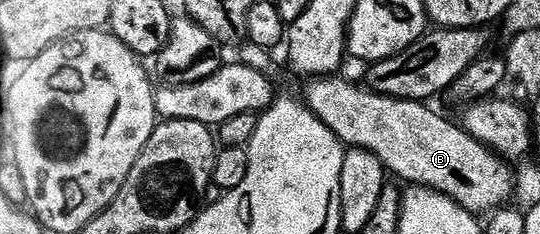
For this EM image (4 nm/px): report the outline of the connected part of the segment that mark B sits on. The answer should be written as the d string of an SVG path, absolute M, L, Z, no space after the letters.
M315 77L307 87L305 102L310 111L348 148L359 148L373 153L383 162L386 170L404 179L404 184L430 187L448 195L457 205L469 212L490 213L506 204L513 195L513 171L491 148L474 139L458 122L450 123L443 115L430 111L428 104L414 99L394 99L367 90L366 86L354 87L340 77Z

